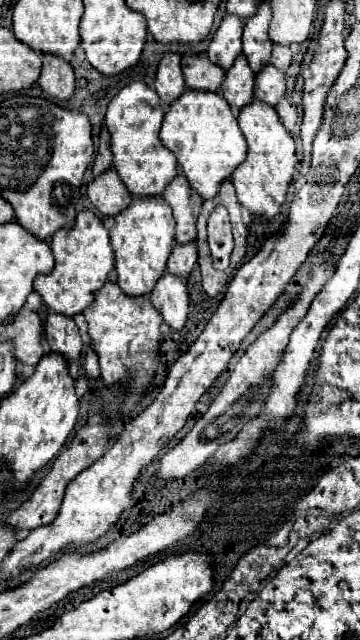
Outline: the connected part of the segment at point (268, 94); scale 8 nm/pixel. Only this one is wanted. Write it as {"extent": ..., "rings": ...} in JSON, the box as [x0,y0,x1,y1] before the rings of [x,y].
{"extent":[255,66,285,108],"rings":[[[265,66],[255,78],[255,98],[275,108],[283,96],[285,96],[285,74],[275,66]]]}

